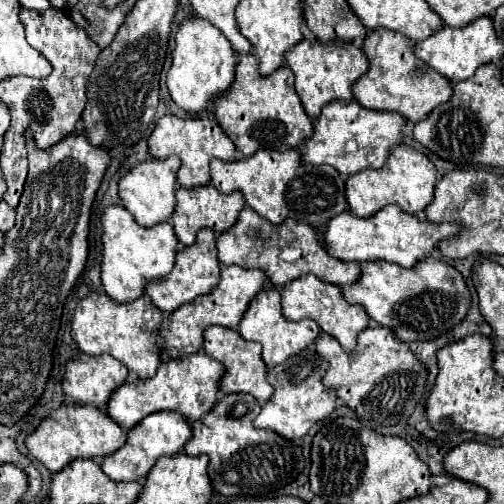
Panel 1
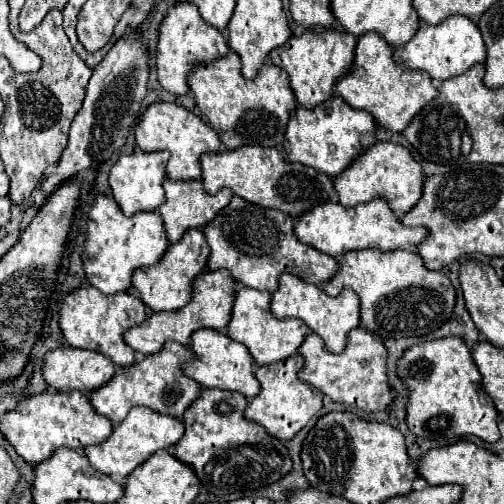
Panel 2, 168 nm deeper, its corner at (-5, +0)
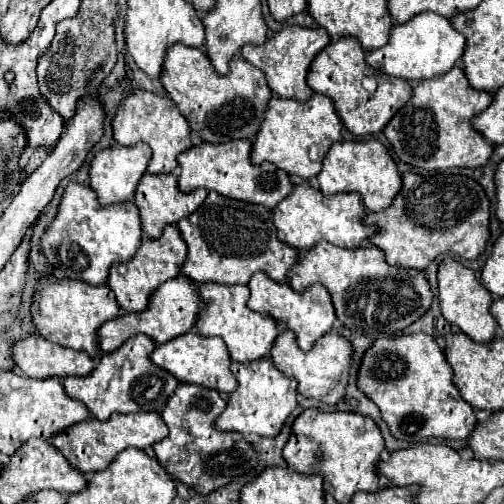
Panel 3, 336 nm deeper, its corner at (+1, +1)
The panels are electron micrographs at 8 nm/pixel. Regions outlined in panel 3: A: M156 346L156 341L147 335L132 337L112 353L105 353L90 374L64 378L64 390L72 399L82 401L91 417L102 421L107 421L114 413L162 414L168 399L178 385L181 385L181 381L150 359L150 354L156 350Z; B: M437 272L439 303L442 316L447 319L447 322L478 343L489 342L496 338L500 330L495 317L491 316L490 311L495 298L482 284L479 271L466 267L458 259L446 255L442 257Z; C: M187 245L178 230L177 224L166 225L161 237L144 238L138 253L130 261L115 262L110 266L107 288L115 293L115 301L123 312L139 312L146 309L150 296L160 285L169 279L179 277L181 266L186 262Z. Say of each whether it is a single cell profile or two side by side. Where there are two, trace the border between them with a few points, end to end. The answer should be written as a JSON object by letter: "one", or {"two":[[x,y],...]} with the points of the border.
{"A":"one","B":"one","C":"one"}

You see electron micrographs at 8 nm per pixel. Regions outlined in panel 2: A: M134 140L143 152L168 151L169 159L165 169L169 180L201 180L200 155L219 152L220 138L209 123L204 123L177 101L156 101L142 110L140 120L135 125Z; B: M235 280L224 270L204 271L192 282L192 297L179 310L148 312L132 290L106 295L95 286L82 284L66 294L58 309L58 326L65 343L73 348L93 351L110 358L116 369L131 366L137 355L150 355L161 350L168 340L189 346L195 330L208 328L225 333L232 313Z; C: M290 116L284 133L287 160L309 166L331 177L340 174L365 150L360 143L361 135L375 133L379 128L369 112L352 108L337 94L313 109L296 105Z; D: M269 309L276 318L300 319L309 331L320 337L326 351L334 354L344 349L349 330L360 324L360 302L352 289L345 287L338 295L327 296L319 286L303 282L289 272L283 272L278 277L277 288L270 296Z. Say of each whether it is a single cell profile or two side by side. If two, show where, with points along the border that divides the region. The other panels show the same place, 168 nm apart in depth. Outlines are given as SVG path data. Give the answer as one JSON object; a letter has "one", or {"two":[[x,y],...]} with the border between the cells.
{"A":"one","B":{"two":[[148,312],[138,324],[133,325],[122,335],[123,339],[137,354]]},"C":"one","D":"one"}

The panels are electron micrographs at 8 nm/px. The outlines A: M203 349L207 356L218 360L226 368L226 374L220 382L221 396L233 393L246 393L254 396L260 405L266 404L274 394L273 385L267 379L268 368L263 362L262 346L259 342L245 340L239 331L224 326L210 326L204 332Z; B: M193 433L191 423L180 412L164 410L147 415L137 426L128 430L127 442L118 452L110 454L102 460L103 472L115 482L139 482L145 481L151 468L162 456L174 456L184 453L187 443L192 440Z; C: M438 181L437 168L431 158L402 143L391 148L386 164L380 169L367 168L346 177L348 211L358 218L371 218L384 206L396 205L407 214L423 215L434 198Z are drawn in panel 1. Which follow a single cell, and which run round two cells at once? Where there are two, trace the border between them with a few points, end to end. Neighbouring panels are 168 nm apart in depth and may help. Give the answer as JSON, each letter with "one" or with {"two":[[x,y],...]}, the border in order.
{"A":"one","B":"one","C":"one"}

